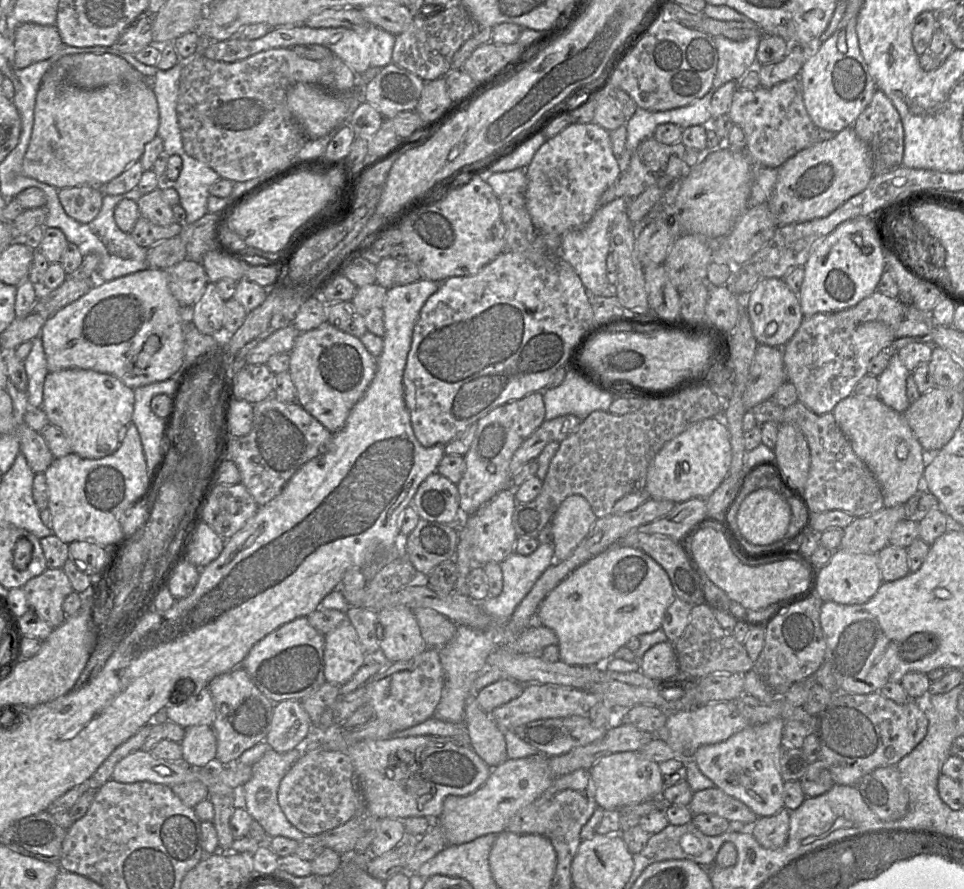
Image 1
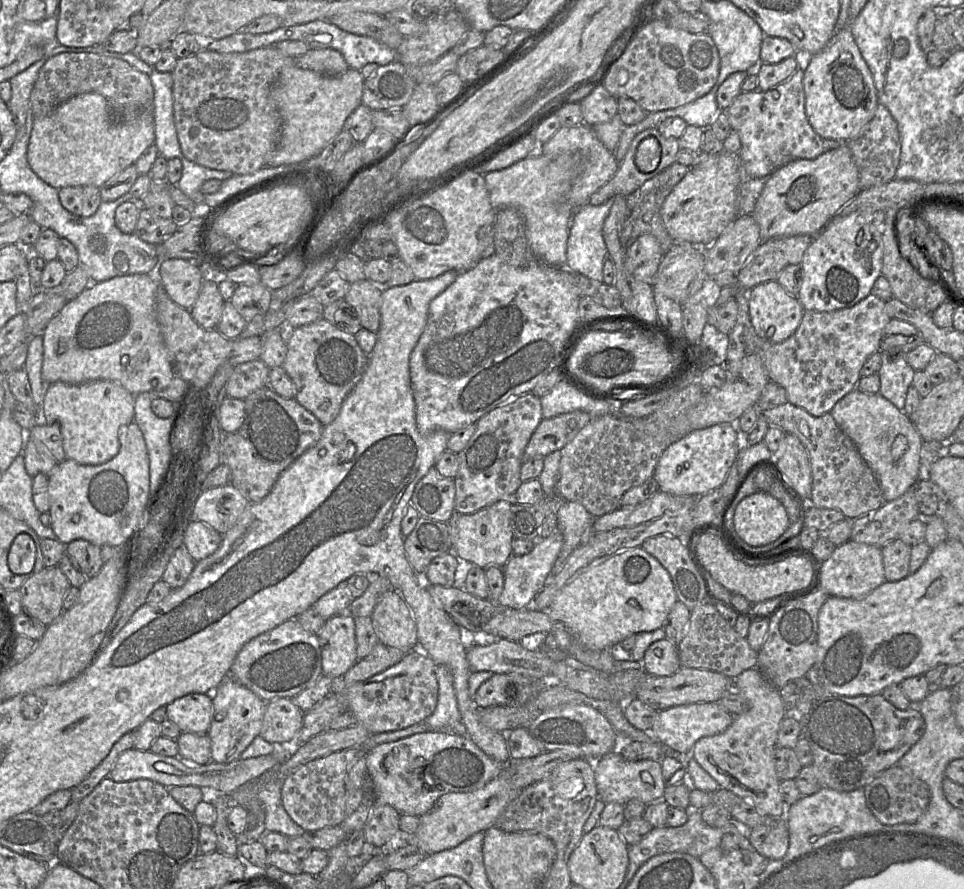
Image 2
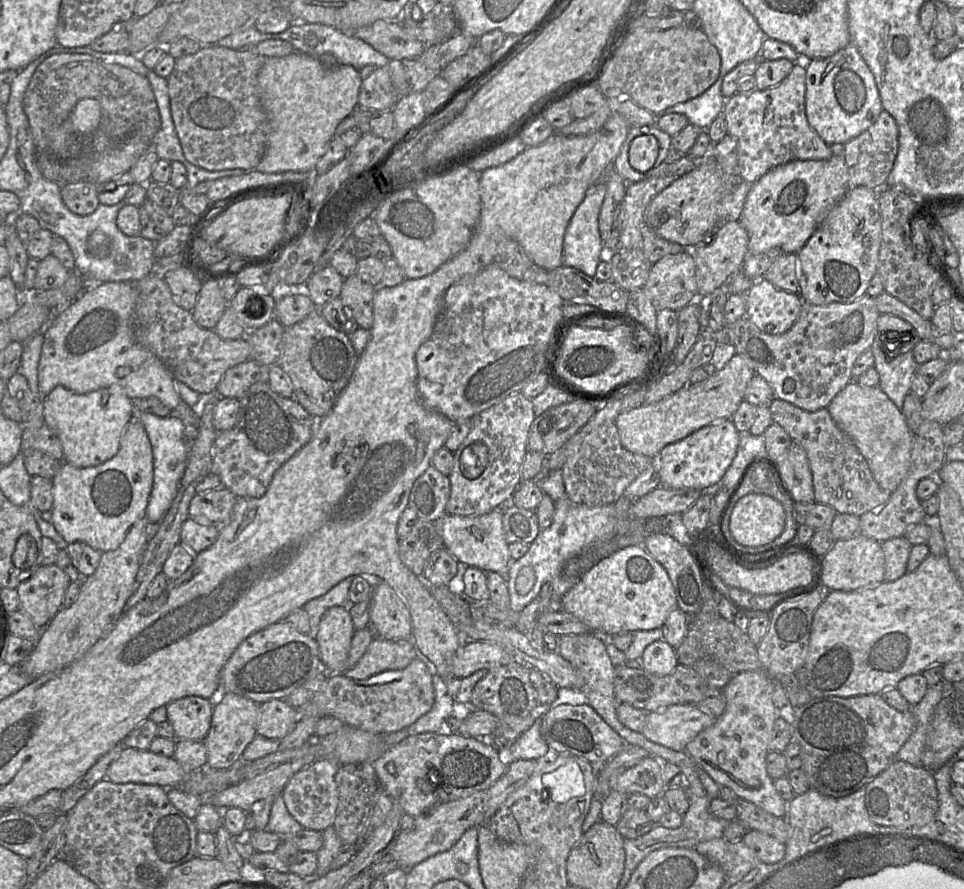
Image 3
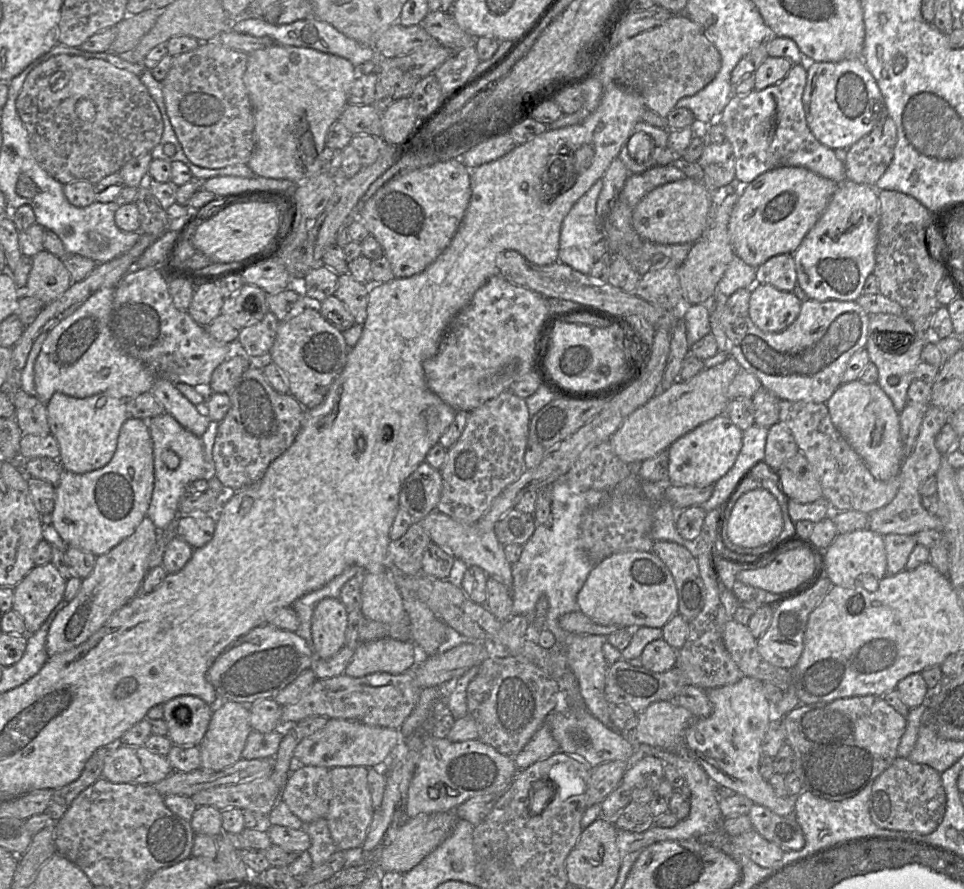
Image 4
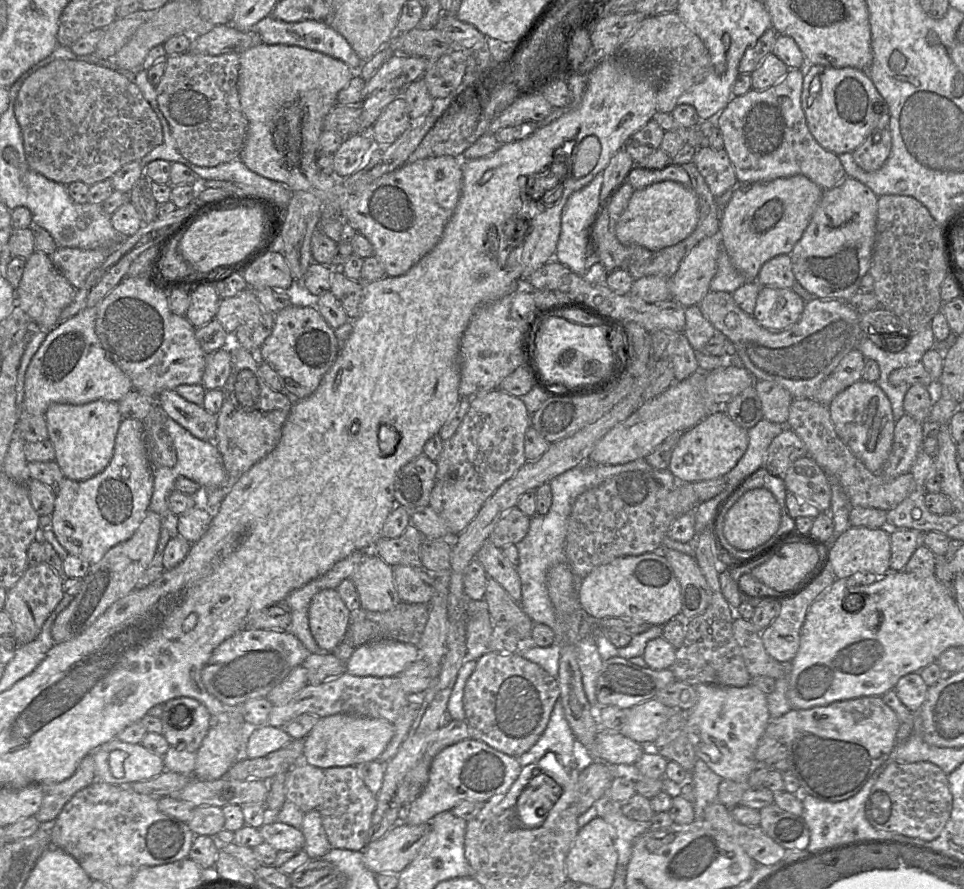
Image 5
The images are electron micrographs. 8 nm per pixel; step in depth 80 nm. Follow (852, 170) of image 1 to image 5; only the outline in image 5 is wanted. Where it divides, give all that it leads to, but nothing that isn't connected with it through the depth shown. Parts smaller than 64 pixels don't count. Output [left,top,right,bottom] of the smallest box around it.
[719,175,823,281]

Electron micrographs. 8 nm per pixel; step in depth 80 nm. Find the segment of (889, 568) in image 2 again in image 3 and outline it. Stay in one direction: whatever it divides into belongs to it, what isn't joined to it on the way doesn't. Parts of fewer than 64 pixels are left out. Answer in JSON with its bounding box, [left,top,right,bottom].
[881,537,911,581]

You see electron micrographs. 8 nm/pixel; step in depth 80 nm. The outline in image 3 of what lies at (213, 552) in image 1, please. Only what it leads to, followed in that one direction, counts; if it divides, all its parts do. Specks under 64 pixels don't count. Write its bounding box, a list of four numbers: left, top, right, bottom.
[180,517,219,554]

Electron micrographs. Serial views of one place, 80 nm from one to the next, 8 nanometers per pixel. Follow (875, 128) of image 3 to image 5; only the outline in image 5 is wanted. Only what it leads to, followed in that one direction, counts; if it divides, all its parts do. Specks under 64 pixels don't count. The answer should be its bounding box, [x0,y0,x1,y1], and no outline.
[852,128,892,172]

